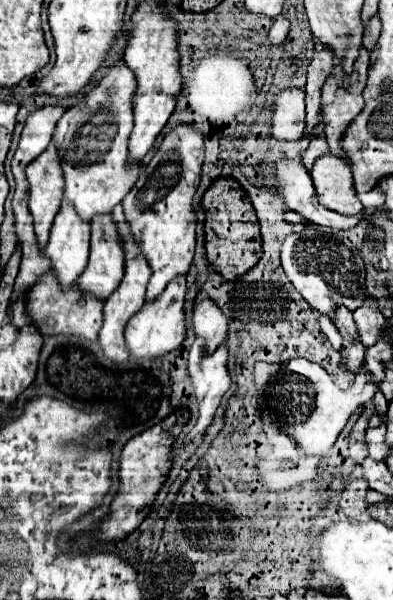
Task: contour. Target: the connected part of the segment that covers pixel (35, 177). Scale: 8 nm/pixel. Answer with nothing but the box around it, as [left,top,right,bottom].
[26,143,64,249]

